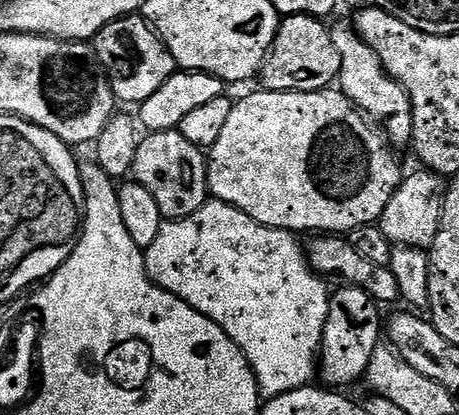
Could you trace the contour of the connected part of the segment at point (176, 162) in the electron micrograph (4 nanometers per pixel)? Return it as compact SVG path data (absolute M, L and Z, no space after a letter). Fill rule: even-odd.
M177 130L152 132L140 139L137 158L133 162L131 171L134 183L145 186L145 190L149 190L149 194L153 194L153 198L157 202L157 210L161 210L164 221L180 220L197 210L201 210L201 206L207 203L209 199L207 191L207 161L208 157L205 155L204 149L193 146L193 142L188 142Z

